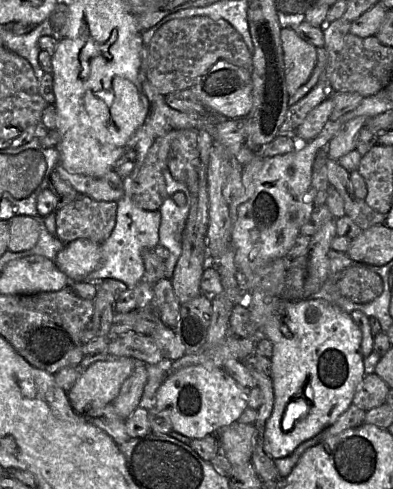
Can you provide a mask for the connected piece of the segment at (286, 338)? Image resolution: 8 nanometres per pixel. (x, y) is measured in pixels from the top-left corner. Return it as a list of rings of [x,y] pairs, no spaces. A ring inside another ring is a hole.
[[[308,298],[308,299],[302,299],[302,300],[297,300],[297,301],[289,301],[289,300],[281,300],[281,301],[279,301],[279,302],[277,302],[277,308],[276,308],[276,310],[275,310],[275,311],[274,311],[274,312],[273,312],[273,314],[272,314],[272,315],[271,315],[271,316],[270,316],[270,317],[269,317],[269,318],[268,318],[268,320],[267,320],[267,321],[266,321],[266,323],[265,323],[265,324],[264,324],[264,326],[263,326],[263,328],[262,328],[262,336],[261,336],[261,337],[265,337],[265,338],[266,338],[266,339],[268,339],[268,340],[269,340],[269,341],[271,341],[271,343],[272,343],[272,346],[273,346],[273,354],[272,354],[272,358],[271,358],[271,379],[272,379],[272,383],[273,383],[273,391],[274,391],[274,402],[273,402],[273,410],[272,410],[272,413],[271,413],[271,416],[270,416],[270,418],[269,418],[269,419],[268,419],[268,421],[267,421],[267,423],[266,423],[266,426],[265,426],[265,431],[264,431],[264,445],[263,445],[263,450],[264,450],[264,452],[265,452],[265,454],[267,454],[267,455],[268,455],[268,456],[269,456],[269,457],[271,457],[271,458],[272,458],[272,459],[274,459],[274,460],[276,460],[276,459],[280,459],[280,458],[284,458],[284,457],[287,457],[287,456],[288,456],[288,455],[290,455],[290,454],[291,454],[291,453],[293,453],[293,452],[294,452],[294,450],[295,450],[295,449],[296,449],[296,448],[297,448],[297,447],[298,447],[298,446],[299,446],[299,445],[300,445],[300,444],[302,444],[302,443],[304,443],[304,442],[305,442],[305,441],[308,441],[308,440],[310,440],[310,439],[312,439],[312,438],[313,438],[313,437],[315,437],[315,436],[317,436],[317,435],[318,435],[318,434],[319,434],[319,433],[321,433],[321,432],[322,432],[322,431],[324,431],[324,430],[325,430],[325,429],[326,429],[326,428],[328,428],[328,427],[329,427],[329,426],[330,426],[330,425],[332,425],[332,424],[333,424],[333,423],[334,423],[334,422],[335,422],[335,421],[336,421],[336,420],[337,420],[337,419],[338,419],[338,417],[339,417],[339,416],[340,416],[340,415],[341,415],[341,414],[343,414],[343,413],[344,413],[344,412],[345,412],[345,411],[346,411],[346,410],[347,410],[347,409],[348,409],[348,408],[349,408],[349,407],[350,407],[350,406],[351,406],[351,405],[352,405],[352,404],[353,404],[353,396],[354,396],[354,394],[355,394],[355,391],[356,391],[356,389],[357,389],[357,387],[358,387],[358,386],[359,386],[359,384],[360,384],[360,383],[361,383],[361,381],[362,381],[362,380],[363,380],[363,378],[364,378],[364,376],[365,376],[365,375],[366,375],[366,373],[365,373],[365,370],[364,370],[364,362],[363,362],[363,361],[364,361],[364,357],[363,357],[363,355],[362,355],[362,354],[361,354],[361,340],[362,340],[362,334],[361,334],[361,330],[360,330],[360,329],[359,329],[359,327],[358,327],[358,326],[357,326],[357,325],[356,325],[356,324],[355,324],[355,322],[354,322],[354,321],[353,321],[353,319],[352,319],[352,317],[351,317],[351,316],[350,316],[350,315],[349,315],[349,313],[347,313],[347,312],[345,312],[345,311],[344,311],[344,310],[342,310],[342,309],[341,309],[341,308],[340,308],[340,307],[338,307],[338,306],[337,306],[337,305],[335,305],[335,304],[332,304],[332,303],[330,303],[330,302],[328,302],[328,301],[326,301],[326,300],[324,300],[324,299],[320,299],[320,298]],[[300,401],[305,401],[305,402],[306,402],[306,403],[307,403],[307,404],[308,404],[308,410],[307,410],[307,412],[306,412],[306,413],[305,413],[305,414],[303,414],[303,415],[301,415],[301,416],[299,416],[299,417],[298,417],[298,418],[297,418],[297,419],[296,419],[296,420],[295,420],[295,421],[294,421],[294,423],[293,423],[293,425],[291,425],[291,424],[290,424],[290,425],[289,425],[289,422],[288,422],[288,423],[286,423],[286,419],[287,419],[287,415],[288,415],[288,412],[289,412],[289,410],[290,410],[290,408],[291,408],[291,407],[292,407],[292,405],[293,405],[293,404],[299,404],[299,402],[300,402]]]

